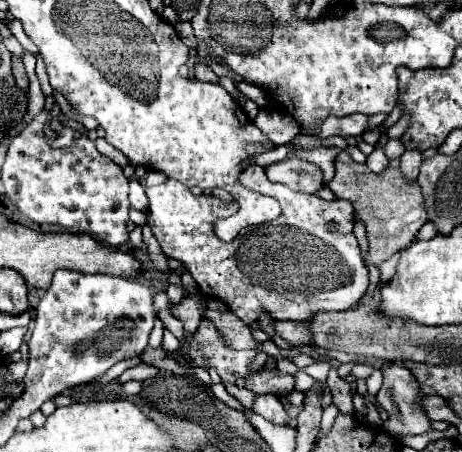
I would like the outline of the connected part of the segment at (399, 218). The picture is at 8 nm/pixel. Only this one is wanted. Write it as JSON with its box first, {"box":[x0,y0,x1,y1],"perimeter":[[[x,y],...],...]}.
{"box":[325,151,427,267],"perimeter":[[[339,151],[335,159],[335,177],[325,183],[325,187],[331,189],[337,199],[351,201],[355,221],[363,221],[367,231],[365,235],[369,251],[363,259],[367,265],[379,267],[383,261],[387,261],[391,255],[395,255],[399,249],[407,247],[415,239],[417,231],[427,223],[427,211],[423,205],[419,183],[407,181],[399,167],[387,167],[381,173],[357,169],[363,169],[363,165],[355,163],[347,151]]]}

